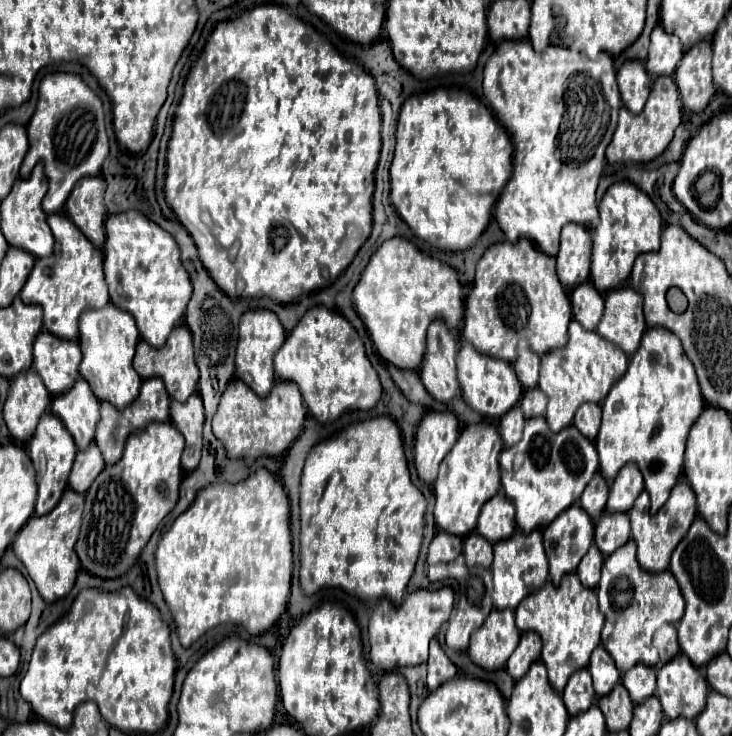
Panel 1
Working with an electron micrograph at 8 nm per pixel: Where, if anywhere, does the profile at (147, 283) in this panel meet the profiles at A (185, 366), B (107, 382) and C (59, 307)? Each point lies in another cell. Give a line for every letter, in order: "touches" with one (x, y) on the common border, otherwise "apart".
A: touches (165, 341)
B: touches (131, 316)
C: touches (105, 275)

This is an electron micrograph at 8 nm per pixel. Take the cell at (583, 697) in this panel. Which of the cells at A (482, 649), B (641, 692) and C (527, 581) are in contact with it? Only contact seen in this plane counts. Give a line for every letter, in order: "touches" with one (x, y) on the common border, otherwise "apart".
A: apart
B: apart
C: apart

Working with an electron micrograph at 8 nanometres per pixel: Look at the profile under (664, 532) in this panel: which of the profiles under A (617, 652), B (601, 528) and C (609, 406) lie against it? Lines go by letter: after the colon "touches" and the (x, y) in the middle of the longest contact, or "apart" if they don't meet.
A: touches (640, 562)
B: touches (630, 523)
C: touches (664, 502)

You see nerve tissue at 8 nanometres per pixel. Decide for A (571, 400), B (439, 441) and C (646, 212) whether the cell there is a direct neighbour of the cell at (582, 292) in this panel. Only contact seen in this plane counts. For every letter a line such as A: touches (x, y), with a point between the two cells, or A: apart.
A: touches (583, 326)
B: apart
C: touches (595, 287)

